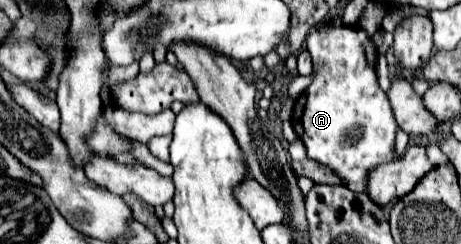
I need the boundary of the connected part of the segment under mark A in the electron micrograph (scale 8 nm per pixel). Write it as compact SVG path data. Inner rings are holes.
M328 25L326 31L312 29L306 39L306 47L312 55L314 77L308 89L296 99L296 105L292 111L292 125L298 137L302 139L302 143L306 145L310 159L324 163L326 167L332 167L344 179L350 191L366 193L370 171L382 163L398 159L396 147L394 147L398 125L396 125L388 95L378 85L376 45L360 25L342 25L342 27Z

